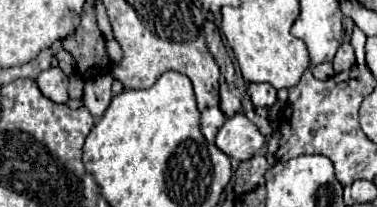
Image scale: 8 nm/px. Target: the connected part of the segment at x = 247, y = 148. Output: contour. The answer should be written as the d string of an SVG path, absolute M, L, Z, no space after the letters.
M244 113L228 117L224 127L216 135L216 147L236 161L252 159L262 145L264 145L262 133Z

